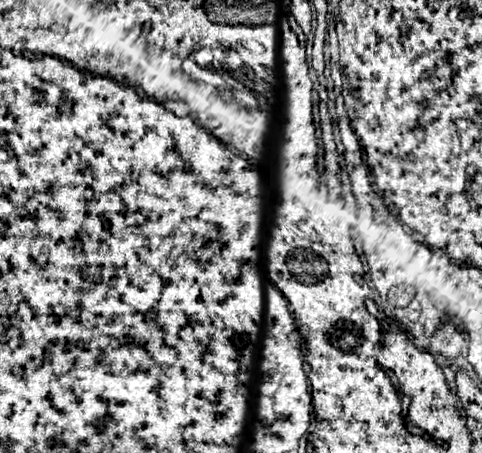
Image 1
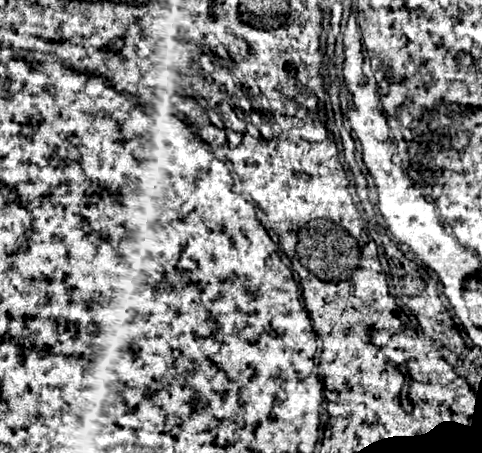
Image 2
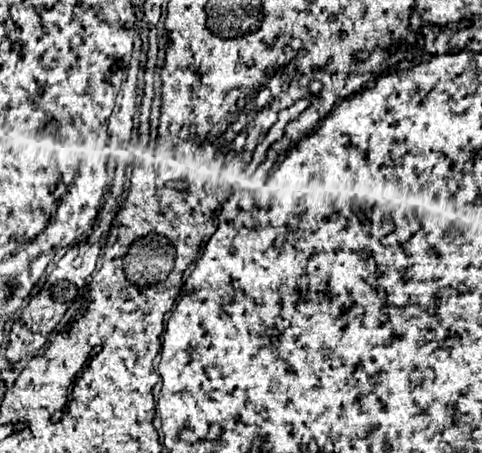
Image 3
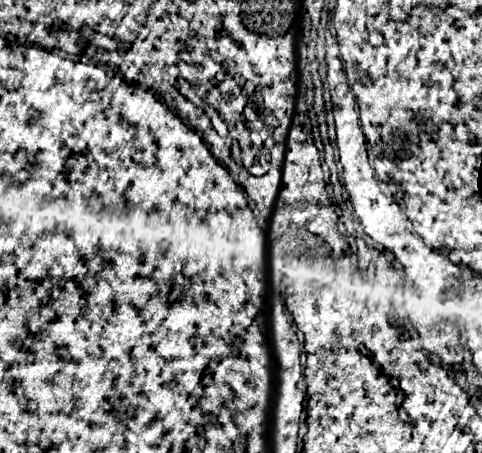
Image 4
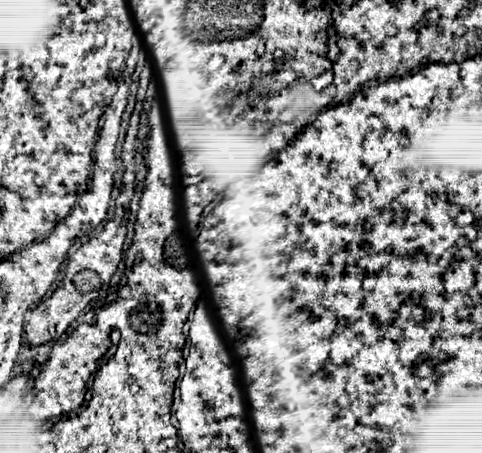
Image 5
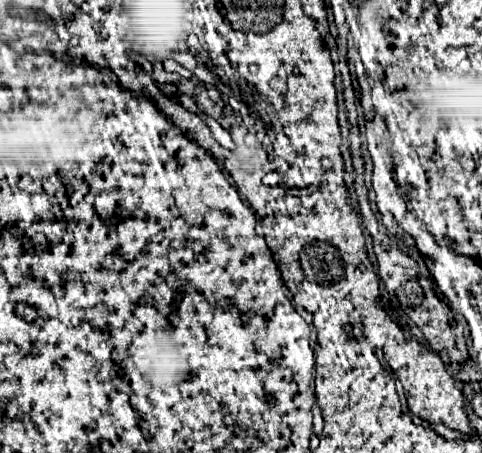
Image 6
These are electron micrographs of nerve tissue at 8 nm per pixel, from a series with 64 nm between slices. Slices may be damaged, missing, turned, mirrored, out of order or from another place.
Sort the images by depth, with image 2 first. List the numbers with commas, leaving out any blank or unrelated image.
2, 4, 3, 6, 5, 1

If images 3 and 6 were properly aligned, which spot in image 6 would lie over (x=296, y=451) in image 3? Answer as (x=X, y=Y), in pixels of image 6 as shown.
(x=175, y=452)

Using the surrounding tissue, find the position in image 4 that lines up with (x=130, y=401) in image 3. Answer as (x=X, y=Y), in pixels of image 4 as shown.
(x=332, y=404)

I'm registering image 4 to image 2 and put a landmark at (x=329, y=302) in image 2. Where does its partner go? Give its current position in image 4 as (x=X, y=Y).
(x=320, y=311)

